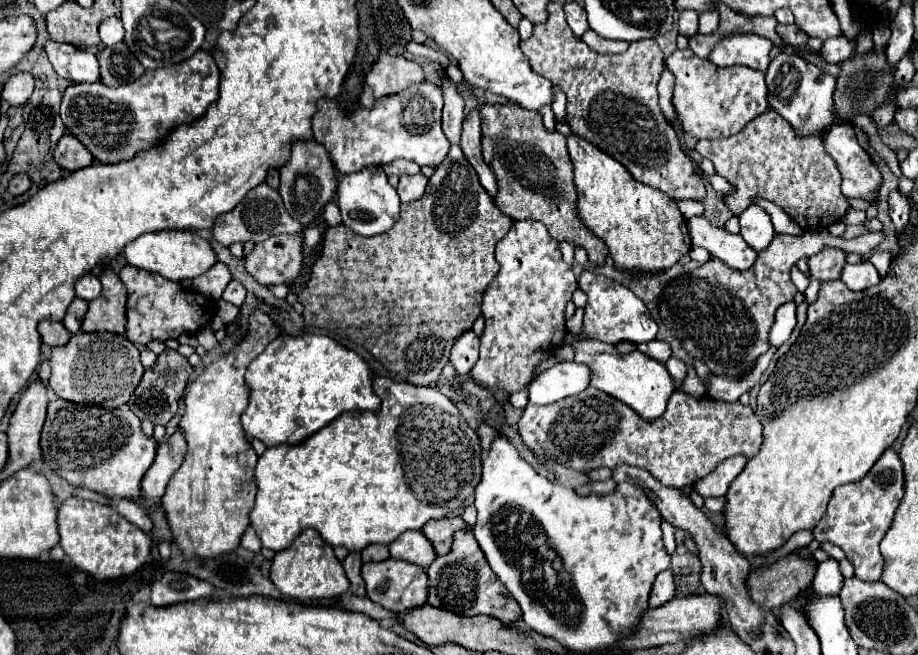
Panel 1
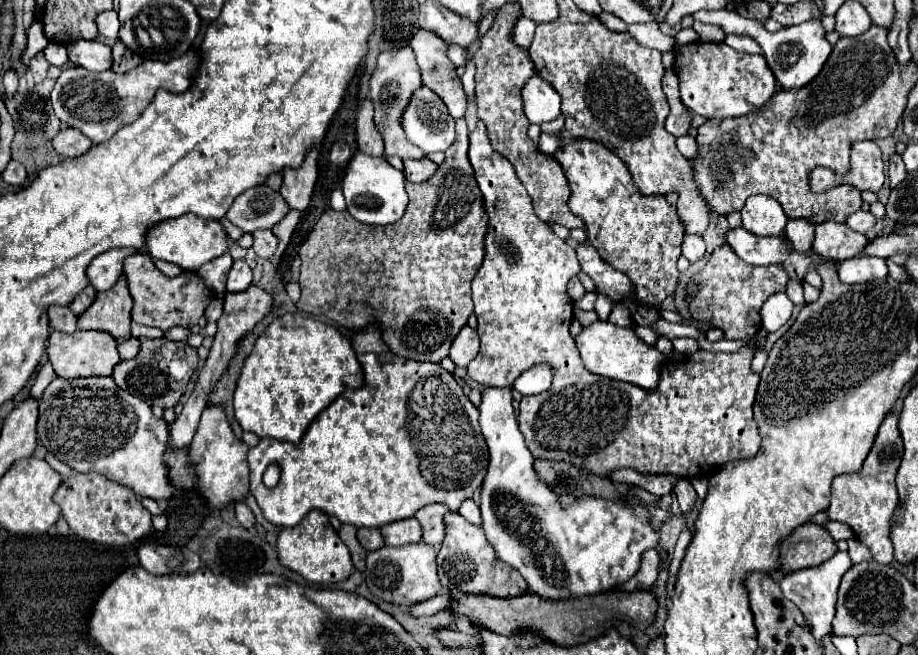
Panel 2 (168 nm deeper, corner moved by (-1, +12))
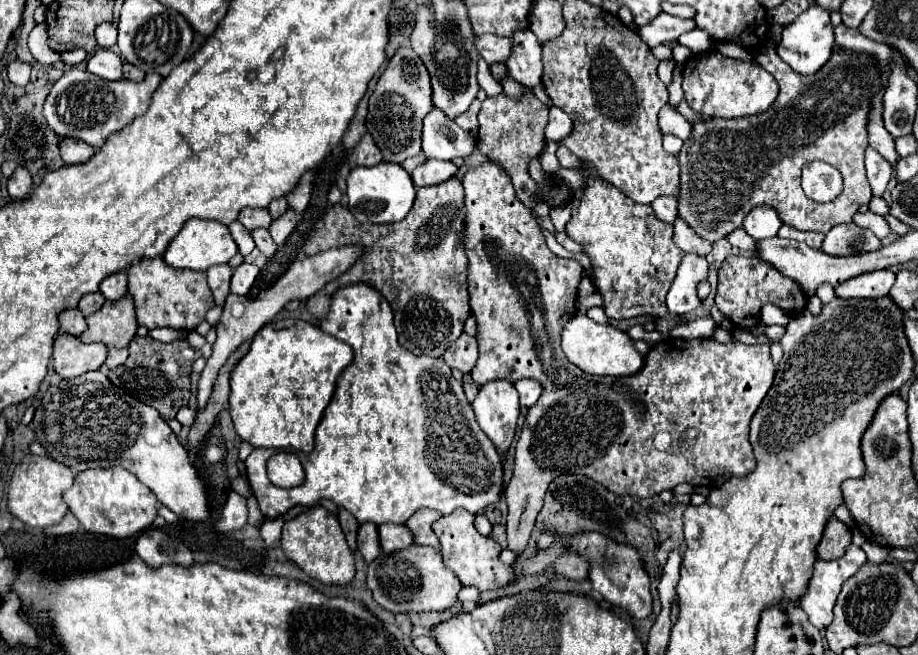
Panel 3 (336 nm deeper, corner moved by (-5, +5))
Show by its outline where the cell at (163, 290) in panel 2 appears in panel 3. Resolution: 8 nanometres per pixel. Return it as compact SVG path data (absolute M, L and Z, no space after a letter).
M160 256L142 258L134 262L128 270L128 294L136 304L136 320L148 330L154 328L176 328L176 330L196 330L204 322L206 312L214 306L212 292L206 282L204 272L194 270L176 270L170 268Z

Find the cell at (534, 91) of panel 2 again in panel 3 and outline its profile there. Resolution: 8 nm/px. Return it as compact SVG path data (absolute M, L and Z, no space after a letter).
M550 106L550 116L548 116L548 124L546 124L546 138L548 140L562 140L570 134L572 130L572 122L568 118L568 114L564 114L564 110Z

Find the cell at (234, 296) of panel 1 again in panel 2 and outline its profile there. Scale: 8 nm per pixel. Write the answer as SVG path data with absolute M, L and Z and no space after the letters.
M234 261L230 273L228 273L228 291L244 291L252 283L252 269L246 261Z

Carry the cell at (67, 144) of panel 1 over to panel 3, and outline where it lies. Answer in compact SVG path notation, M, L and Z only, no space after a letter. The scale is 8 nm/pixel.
M64 138L60 142L60 156L66 164L84 164L94 156L94 148L82 140Z

